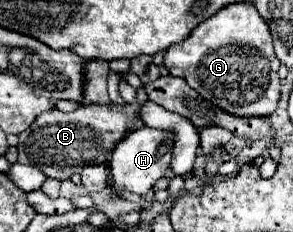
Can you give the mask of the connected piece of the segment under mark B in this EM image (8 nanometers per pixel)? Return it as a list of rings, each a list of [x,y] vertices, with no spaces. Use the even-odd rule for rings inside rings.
[[[138,89],[138,101],[132,105],[80,105],[72,113],[64,113],[58,109],[50,109],[36,117],[36,121],[18,135],[18,163],[34,165],[42,169],[46,177],[68,179],[86,165],[104,163],[106,153],[116,147],[116,143],[126,135],[128,129],[134,127],[138,119],[138,107],[146,101],[146,89]]]

